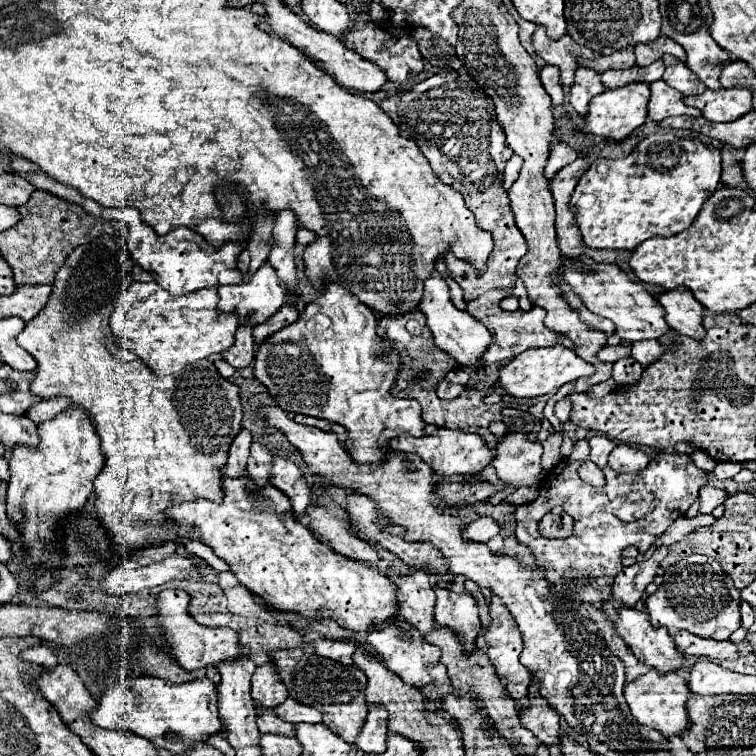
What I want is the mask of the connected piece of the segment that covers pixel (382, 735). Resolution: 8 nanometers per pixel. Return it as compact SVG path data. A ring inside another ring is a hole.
M370 704L368 716L360 730L360 736L354 740L354 746L364 754L380 754L386 748L386 732L388 732L388 712L384 708L374 708Z

